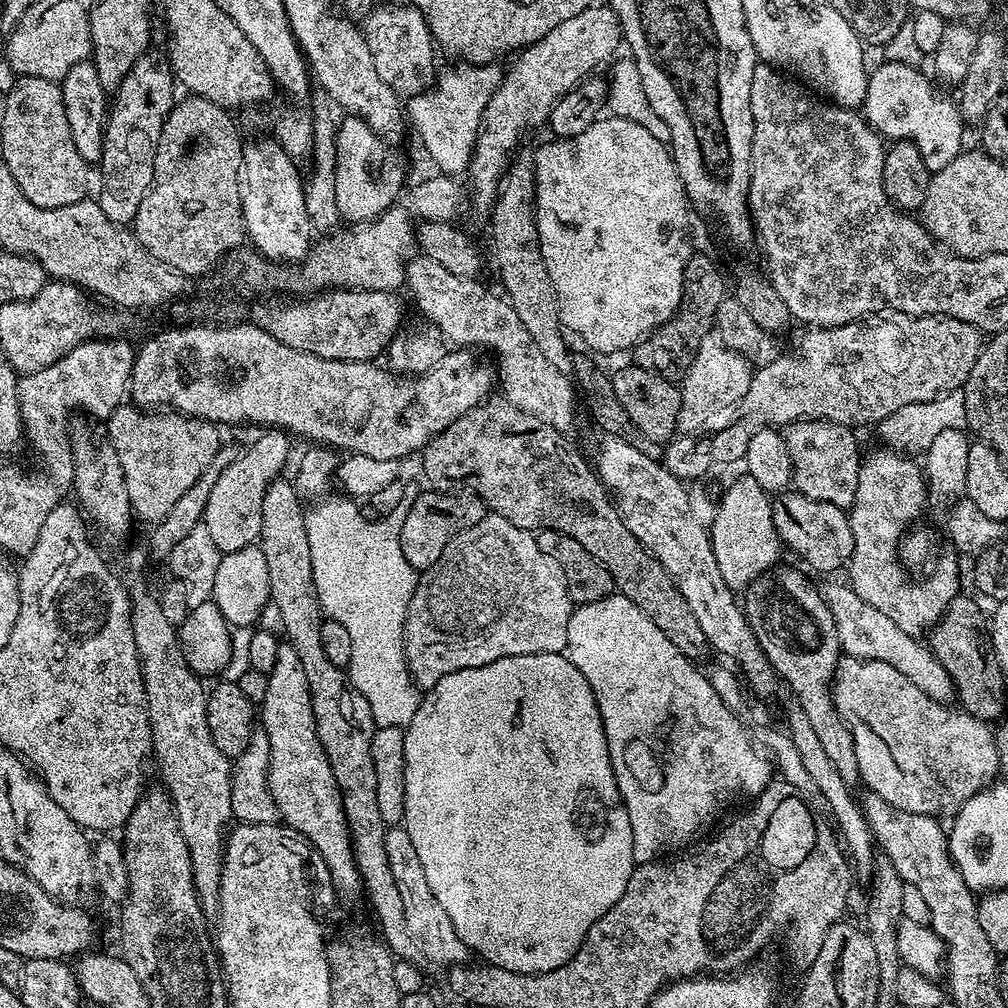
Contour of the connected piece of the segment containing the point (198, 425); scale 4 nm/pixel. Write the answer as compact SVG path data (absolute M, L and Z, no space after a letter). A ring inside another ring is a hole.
M121 406L107 417L107 443L117 451L124 471L133 513L157 522L166 518L174 502L201 477L222 447L221 429L210 420L186 416L175 410L141 410Z

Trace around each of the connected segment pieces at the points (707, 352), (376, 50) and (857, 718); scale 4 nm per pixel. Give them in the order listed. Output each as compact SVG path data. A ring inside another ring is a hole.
M710 334L702 338L698 354L680 381L680 404L677 431L681 435L695 435L705 431L712 420L731 407L737 407L744 399L752 381L753 365L735 348L728 348L719 335Z
M408 2L383 4L373 8L362 20L362 31L370 46L370 54L374 58L378 75L382 77L382 82L391 84L397 94L405 97L429 91L438 75L438 52L434 47L432 32L424 21L424 15Z
M845 655L836 669L832 701L854 738L854 754L858 754L863 787L886 798L886 802L898 810L937 818L951 817L965 802L974 798L974 794L997 779L1000 763L989 721L974 718L959 707L934 701L914 686L905 674L885 662L859 660Z

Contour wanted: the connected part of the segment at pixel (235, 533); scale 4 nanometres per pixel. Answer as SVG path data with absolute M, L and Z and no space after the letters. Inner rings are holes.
M273 428L263 432L266 433L260 435L245 453L242 452L220 474L208 498L202 522L222 554L253 545L259 539L265 492L271 481L283 473L281 470L288 460L289 435Z

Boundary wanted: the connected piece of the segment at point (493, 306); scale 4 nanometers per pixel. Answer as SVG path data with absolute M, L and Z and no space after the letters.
M421 255L418 258L405 265L405 287L407 291L410 290L417 308L425 315L423 317L435 325L445 339L455 347L480 346L496 353L498 356L497 379L500 387L502 386L500 390L504 399L528 414L542 418L542 422L554 426L559 432L571 433L572 423L576 420L576 404L578 408L577 389L567 373L558 370L543 356L542 350L535 345L534 338L515 313L512 304L499 293L496 295L486 288L480 282L481 279L456 276L428 256Z

